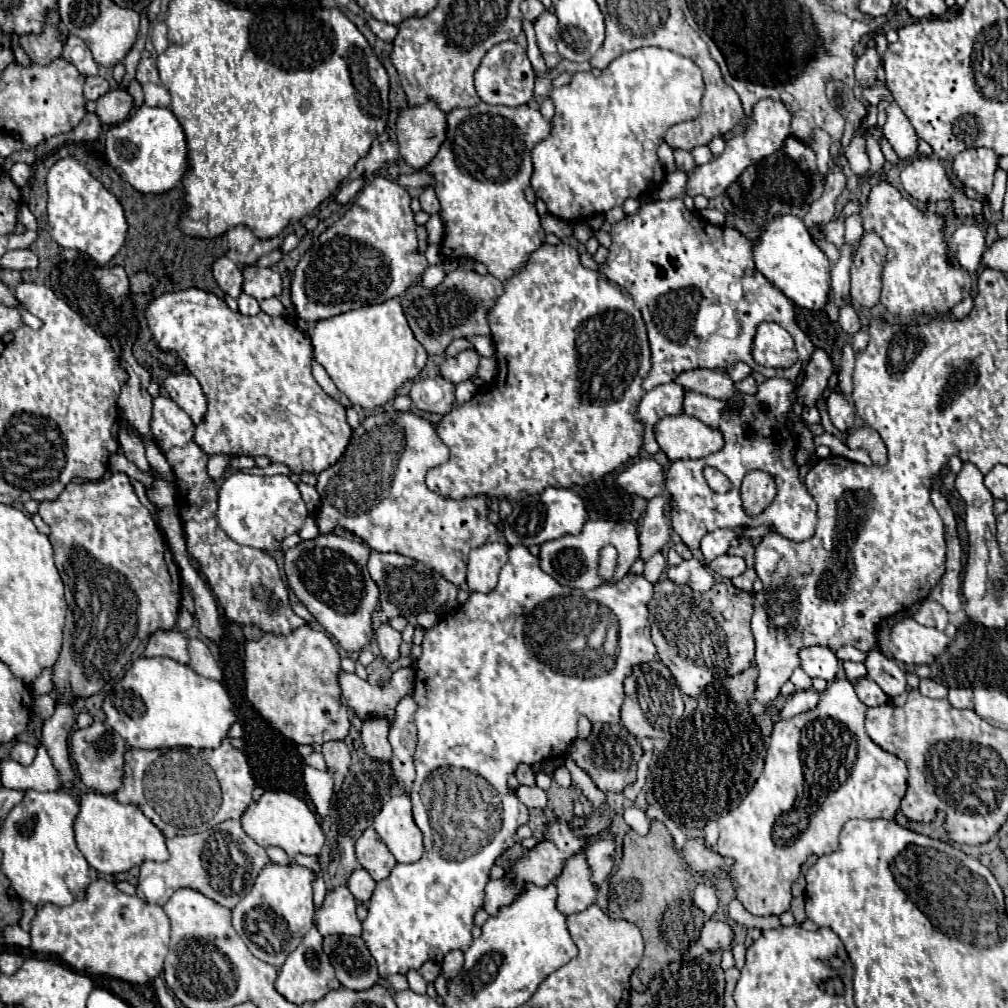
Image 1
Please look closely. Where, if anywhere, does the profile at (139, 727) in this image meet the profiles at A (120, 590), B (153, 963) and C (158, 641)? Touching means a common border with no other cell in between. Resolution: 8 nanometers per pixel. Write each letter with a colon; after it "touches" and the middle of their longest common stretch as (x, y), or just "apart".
A: touches (125, 669)
B: apart
C: touches (168, 657)

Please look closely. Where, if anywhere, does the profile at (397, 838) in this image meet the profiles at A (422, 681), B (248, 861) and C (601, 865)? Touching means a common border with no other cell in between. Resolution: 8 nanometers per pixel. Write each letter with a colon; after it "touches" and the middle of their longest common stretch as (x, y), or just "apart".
A: touches (419, 830)
B: apart
C: apart

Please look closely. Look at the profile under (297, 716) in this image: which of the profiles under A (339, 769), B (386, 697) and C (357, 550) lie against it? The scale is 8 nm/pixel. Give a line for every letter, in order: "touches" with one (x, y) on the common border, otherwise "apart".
A: touches (332, 740)
B: touches (340, 693)
C: touches (331, 637)

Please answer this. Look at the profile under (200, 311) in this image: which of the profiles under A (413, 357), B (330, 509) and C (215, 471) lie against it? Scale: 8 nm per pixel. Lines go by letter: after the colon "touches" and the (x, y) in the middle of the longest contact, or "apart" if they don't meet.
A: touches (312, 347)
B: touches (339, 457)
C: touches (223, 454)

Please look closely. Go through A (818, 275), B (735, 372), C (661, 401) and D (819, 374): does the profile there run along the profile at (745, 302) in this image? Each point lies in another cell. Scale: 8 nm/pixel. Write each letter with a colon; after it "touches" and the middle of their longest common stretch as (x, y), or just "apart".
A: touches (767, 279)
B: touches (740, 361)
C: touches (658, 384)
D: touches (809, 360)

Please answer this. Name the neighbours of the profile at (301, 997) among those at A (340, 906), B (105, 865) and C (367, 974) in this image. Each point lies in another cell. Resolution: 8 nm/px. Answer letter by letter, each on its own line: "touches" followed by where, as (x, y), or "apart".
A: touches (318, 930)
B: apart
C: touches (327, 956)

